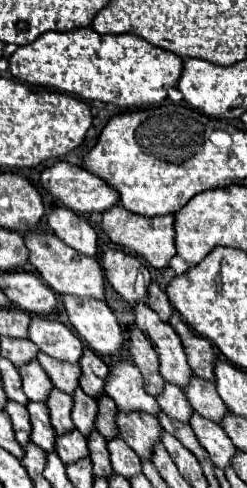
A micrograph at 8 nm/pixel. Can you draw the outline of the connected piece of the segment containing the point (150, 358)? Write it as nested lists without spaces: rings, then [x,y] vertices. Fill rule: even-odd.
[[[134,327],[130,331],[130,347],[128,349],[130,349],[132,359],[138,365],[144,381],[148,383],[148,393],[158,397],[164,391],[164,379],[160,377],[158,353],[154,351],[152,343],[148,341],[148,337],[140,329]]]

